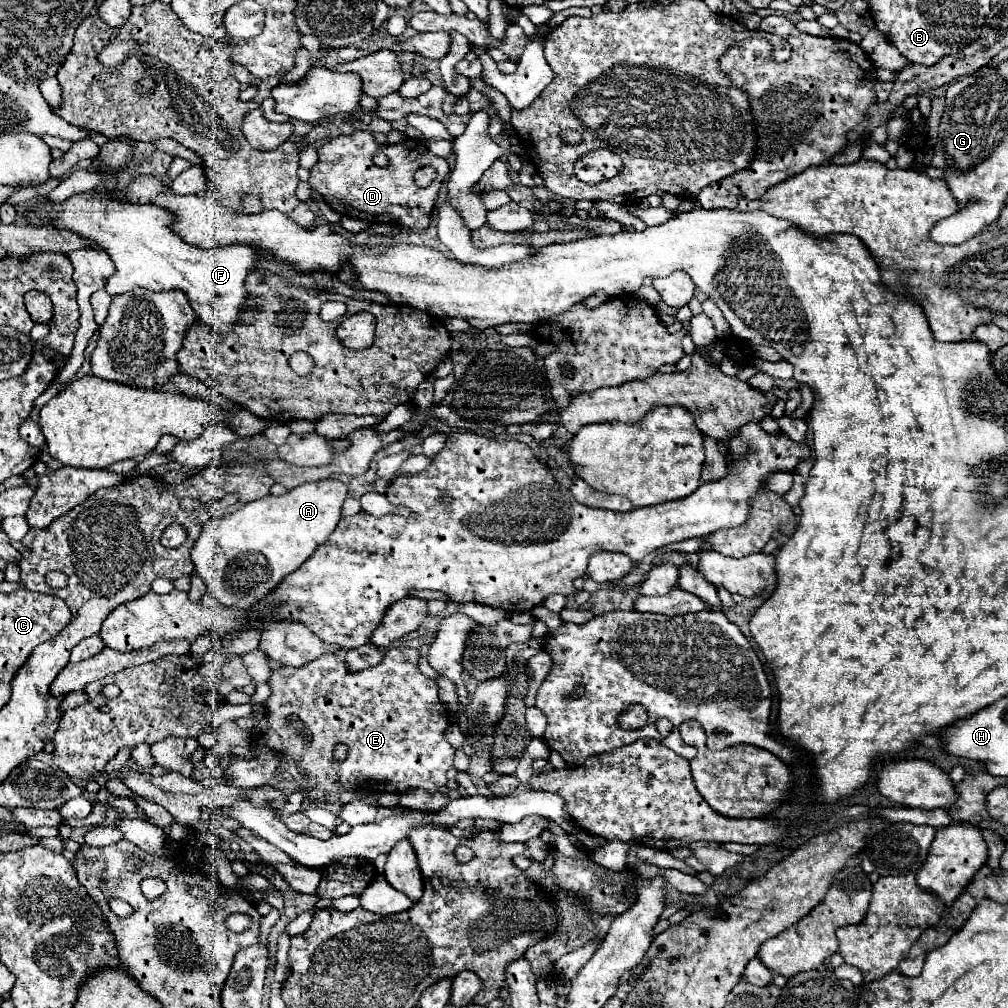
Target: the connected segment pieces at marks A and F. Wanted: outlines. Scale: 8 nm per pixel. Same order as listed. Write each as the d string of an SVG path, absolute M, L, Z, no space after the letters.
M325 479L303 483L281 497L267 495L229 515L209 519L191 547L195 573L205 581L207 593L223 607L253 609L335 531L345 497L347 487L341 481Z
M107 191L73 195L59 205L35 205L25 219L37 227L43 223L53 223L59 229L79 231L81 235L97 241L117 267L115 275L105 285L111 297L129 293L137 287L149 291L181 289L187 295L195 315L221 333L235 325L247 296L245 277L251 267L259 265L257 253L247 245L229 245L215 251L191 247L173 233L169 223L173 215L169 211L155 205L125 203L121 199L113 199Z

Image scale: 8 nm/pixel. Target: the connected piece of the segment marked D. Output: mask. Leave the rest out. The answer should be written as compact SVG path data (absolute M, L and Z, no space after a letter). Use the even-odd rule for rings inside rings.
M355 129L353 135L339 135L317 149L319 161L311 167L309 183L317 189L325 203L339 215L361 217L369 223L401 225L415 233L421 233L431 223L431 213L441 189L441 183L449 175L449 165L443 157L433 155L419 139L405 139L397 145L377 145L369 131ZM383 151L389 157L389 167L379 169L373 163L373 155ZM425 165L435 167L437 179L433 185L421 189L413 181L413 173Z

